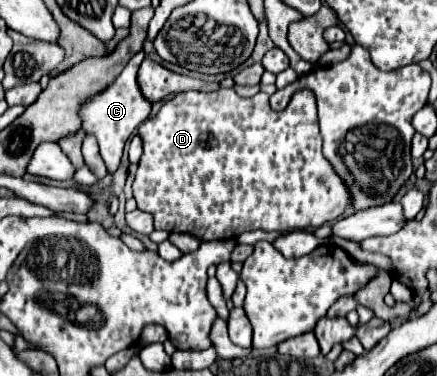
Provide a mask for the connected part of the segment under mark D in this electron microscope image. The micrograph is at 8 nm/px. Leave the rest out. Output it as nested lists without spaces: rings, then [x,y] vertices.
[[[217,89],[217,91],[185,91],[177,93],[173,99],[165,101],[157,115],[149,117],[141,127],[139,135],[143,139],[143,155],[135,173],[133,181],[133,195],[137,201],[137,207],[141,211],[153,213],[155,229],[163,229],[167,233],[189,233],[197,237],[199,241],[213,241],[213,239],[235,239],[243,231],[253,229],[265,229],[265,231],[295,231],[295,229],[315,229],[321,227],[327,221],[339,219],[345,209],[349,207],[349,193],[345,183],[335,175],[329,161],[321,153],[321,135],[317,125],[317,107],[315,107],[315,95],[307,89],[297,91],[289,105],[283,111],[273,111],[269,107],[269,95],[259,91],[255,97],[243,99],[233,89]]]

